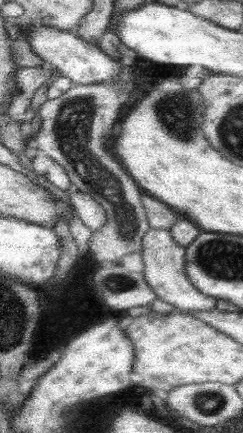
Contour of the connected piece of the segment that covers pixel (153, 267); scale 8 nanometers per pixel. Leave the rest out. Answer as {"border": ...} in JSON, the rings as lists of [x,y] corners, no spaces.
{"border":[[[147,230],[140,242],[143,262],[142,277],[155,297],[183,313],[201,312],[215,307],[216,300],[197,292],[187,281],[184,271],[184,247],[175,244],[168,230]]]}

